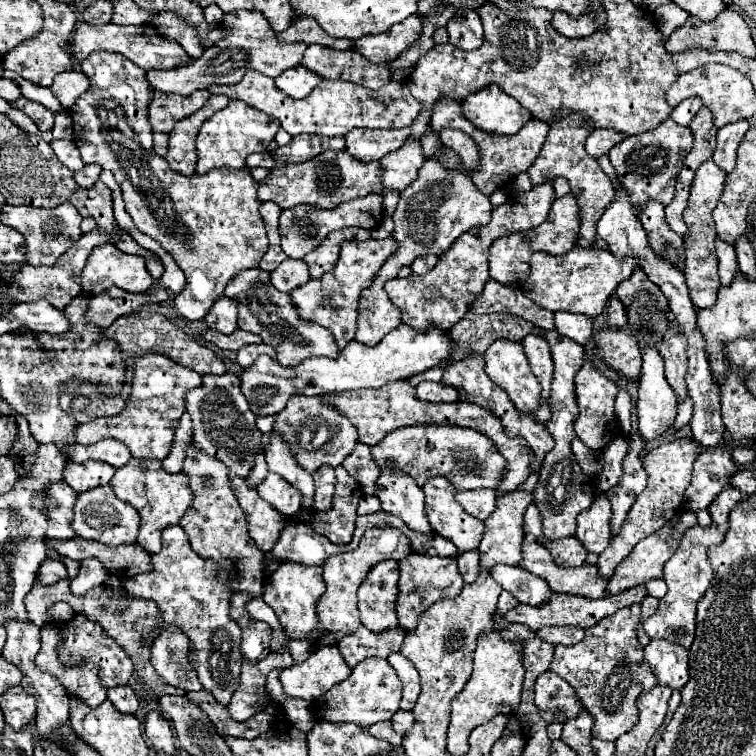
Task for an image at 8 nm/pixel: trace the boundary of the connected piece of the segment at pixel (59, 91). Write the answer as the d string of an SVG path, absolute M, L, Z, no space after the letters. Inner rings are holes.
M70 70L70 72L58 74L54 78L54 84L50 90L60 100L60 104L70 110L70 106L76 104L76 100L88 90L88 86L90 86L90 82L86 82L86 76L82 72Z

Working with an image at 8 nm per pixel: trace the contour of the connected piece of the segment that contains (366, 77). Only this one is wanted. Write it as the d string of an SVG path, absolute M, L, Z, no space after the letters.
M308 46L300 66L326 80L346 80L370 90L378 90L390 80L388 66L370 66L370 62L354 50L326 50L324 46Z

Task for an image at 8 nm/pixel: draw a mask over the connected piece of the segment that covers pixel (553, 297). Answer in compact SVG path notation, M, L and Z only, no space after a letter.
M576 246L562 256L532 254L530 276L522 286L522 292L532 302L544 306L546 310L552 312L568 310L568 312L580 312L584 316L596 318L598 314L602 314L606 300L614 294L616 286L626 278L630 278L636 266L638 262L634 262L632 258L618 260L610 254L610 250L598 250L596 246L590 250L582 250L580 246Z

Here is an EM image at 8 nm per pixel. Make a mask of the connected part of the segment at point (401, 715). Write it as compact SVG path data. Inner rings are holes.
M398 710L392 718L392 726L398 734L404 734L406 730L410 730L412 724L414 724L414 718L412 718L412 712L408 712L408 710Z

